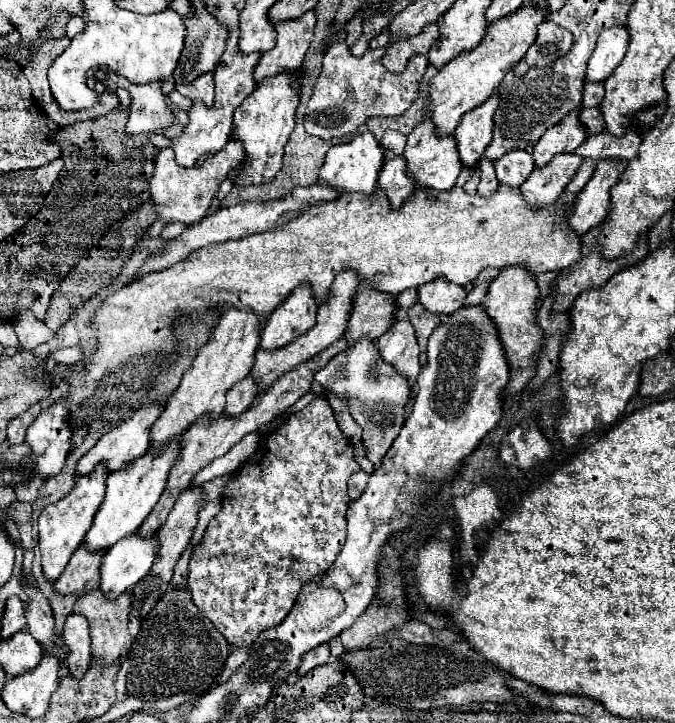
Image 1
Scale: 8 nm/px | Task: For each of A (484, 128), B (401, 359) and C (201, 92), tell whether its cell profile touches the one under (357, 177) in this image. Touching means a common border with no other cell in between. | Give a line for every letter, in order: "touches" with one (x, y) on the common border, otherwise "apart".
A: apart
B: apart
C: apart

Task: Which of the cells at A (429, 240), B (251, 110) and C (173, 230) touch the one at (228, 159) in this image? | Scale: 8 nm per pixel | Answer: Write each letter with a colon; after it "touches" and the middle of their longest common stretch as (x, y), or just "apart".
A: touches (199, 221)
B: touches (242, 147)
C: touches (179, 222)

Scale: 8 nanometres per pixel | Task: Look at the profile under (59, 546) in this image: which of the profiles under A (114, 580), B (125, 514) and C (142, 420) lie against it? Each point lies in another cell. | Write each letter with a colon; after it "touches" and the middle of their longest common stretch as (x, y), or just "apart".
A: apart
B: touches (97, 508)
C: touches (95, 469)

